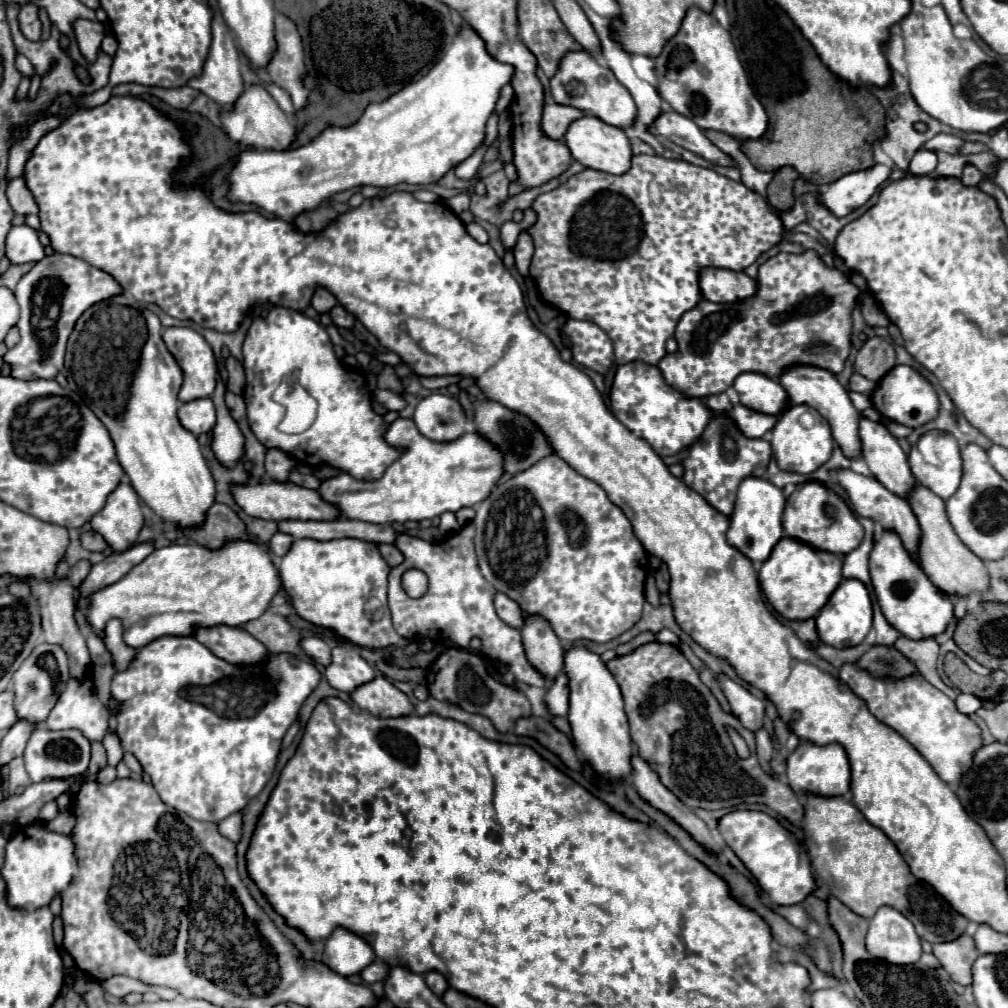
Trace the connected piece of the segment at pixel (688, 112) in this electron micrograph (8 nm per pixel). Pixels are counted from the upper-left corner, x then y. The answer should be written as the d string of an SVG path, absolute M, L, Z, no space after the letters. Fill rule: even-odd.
M690 7L678 35L674 35L654 59L660 79L658 91L676 113L688 119L692 117L700 129L720 131L740 141L760 139L760 135L768 131L768 115L750 89L730 28L720 27L720 23L702 9Z

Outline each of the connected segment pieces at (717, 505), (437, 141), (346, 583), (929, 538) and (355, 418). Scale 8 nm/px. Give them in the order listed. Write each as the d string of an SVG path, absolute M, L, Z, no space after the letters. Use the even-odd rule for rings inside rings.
M726 393L710 395L704 403L710 411L716 413L714 415L716 419L712 419L706 425L700 439L690 445L688 455L682 461L682 467L684 467L682 481L690 489L700 493L716 511L730 517L732 509L734 509L734 497L736 497L736 489L738 489L740 481L746 477L762 477L768 469L770 459L772 459L772 449L770 449L770 443L766 439L748 439L738 429L738 425L730 419L730 415L726 415L726 411L732 409L732 403L730 403Z
M462 21L460 29L450 41L444 57L424 75L420 81L410 83L382 103L372 103L366 107L364 115L352 127L328 127L320 137L308 145L288 149L288 151L240 151L240 159L228 177L228 201L232 203L252 203L266 209L268 213L294 225L294 219L304 211L318 209L332 195L354 189L354 187L394 187L398 183L428 185L438 183L450 167L456 167L468 159L486 139L486 121L494 113L496 101L504 85L512 81L514 67L496 61L482 37Z
M296 539L290 551L280 559L278 571L282 587L292 597L292 605L302 619L368 649L390 645L406 647L412 643L410 639L400 637L392 627L390 611L386 607L390 567L376 543L360 539L332 539L324 543L316 539Z
M914 485L914 489L908 495L908 503L920 523L920 541L918 541L916 561L924 569L924 573L930 577L930 581L938 589L942 589L944 593L950 593L950 595L968 595L970 591L986 593L988 591L986 567L984 567L982 559L972 555L972 551L968 551L968 547L964 547L964 543L960 543L958 535L954 533L954 529L946 517L944 501L938 495L934 495L932 491L928 491L924 485Z
M274 307L270 311L270 321L264 317L252 319L242 353L246 369L244 399L248 403L248 421L266 449L276 447L312 467L318 463L330 463L356 479L378 479L386 467L396 461L400 451L384 441L388 425L370 407L370 393L364 391L366 379L358 371L354 371L352 377L344 369L342 361L334 355L328 333L319 322L300 311ZM293 372L296 372L296 383L318 401L316 421L300 435L278 431L284 409L272 401L272 393L280 379Z

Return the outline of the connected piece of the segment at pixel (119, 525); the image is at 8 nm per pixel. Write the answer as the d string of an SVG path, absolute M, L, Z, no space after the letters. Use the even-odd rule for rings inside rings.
M122 481L106 499L106 505L92 517L92 529L116 551L126 551L144 527L144 511L136 491Z

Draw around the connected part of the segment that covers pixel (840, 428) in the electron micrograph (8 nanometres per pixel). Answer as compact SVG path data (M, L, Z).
M792 365L792 367L786 367L782 371L778 381L786 389L786 393L790 395L792 403L808 405L808 407L816 409L830 423L832 437L842 447L844 455L854 457L860 453L860 439L858 439L858 417L860 417L860 413L852 405L848 391L838 383L838 379L830 371L820 369L820 367L812 367L812 365Z

